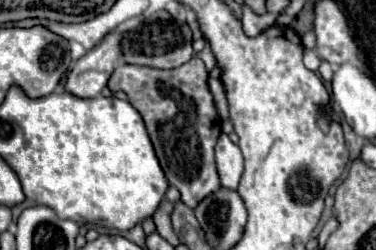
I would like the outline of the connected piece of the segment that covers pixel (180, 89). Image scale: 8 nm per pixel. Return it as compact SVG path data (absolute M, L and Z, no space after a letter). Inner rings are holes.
M192 57L188 63L168 71L136 67L120 61L108 81L108 87L112 93L124 91L130 105L142 115L160 167L168 183L180 191L184 205L194 209L206 195L220 187L214 163L220 117L208 89L208 71L202 59Z

